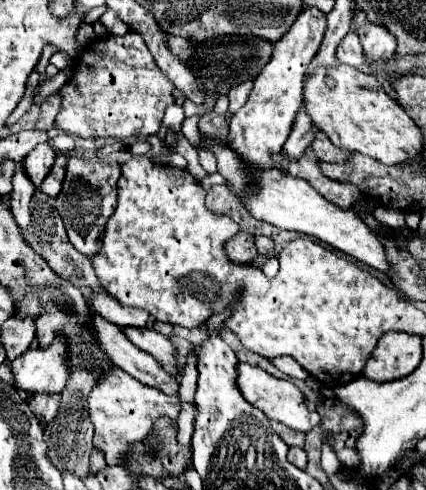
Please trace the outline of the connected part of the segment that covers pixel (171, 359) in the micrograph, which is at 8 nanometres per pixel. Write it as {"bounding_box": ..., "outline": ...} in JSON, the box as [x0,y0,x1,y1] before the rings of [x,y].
{"bounding_box":[124,327,178,377],"outline":[[[126,327],[124,329],[126,337],[142,351],[150,353],[170,375],[178,377],[176,369],[176,347],[168,337],[154,329],[136,329],[136,327]]]}

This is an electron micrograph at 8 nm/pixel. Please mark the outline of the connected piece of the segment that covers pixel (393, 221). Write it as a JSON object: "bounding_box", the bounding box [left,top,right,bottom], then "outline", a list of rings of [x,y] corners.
{"bounding_box":[374,205,404,229],"outline":[[[378,205],[376,213],[374,213],[374,219],[388,225],[388,227],[392,227],[392,229],[398,229],[400,225],[404,227],[404,213],[396,211],[396,209],[390,209],[390,207]]]}

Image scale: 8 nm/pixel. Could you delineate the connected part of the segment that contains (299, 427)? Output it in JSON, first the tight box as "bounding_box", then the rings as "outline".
{"bounding_box":[238,363,320,433],"outline":[[[238,363],[238,387],[240,387],[244,399],[248,403],[252,403],[254,407],[258,407],[268,419],[280,421],[280,423],[288,425],[290,429],[296,429],[296,431],[302,431],[302,433],[308,433],[308,431],[312,431],[314,427],[320,425],[320,415],[316,411],[310,413],[306,409],[304,395],[300,393],[300,389],[292,381],[268,375],[260,367]]]}

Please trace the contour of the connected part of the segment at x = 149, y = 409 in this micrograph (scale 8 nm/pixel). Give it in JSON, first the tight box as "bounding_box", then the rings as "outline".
{"bounding_box":[88,369,180,465],"outline":[[[112,369],[108,375],[104,375],[104,381],[100,381],[92,389],[88,397],[88,409],[96,427],[94,447],[104,451],[108,465],[120,465],[120,451],[126,451],[130,443],[146,439],[160,415],[168,415],[172,419],[178,417],[180,399],[176,395],[166,395],[160,389],[140,383],[122,369]]]}

